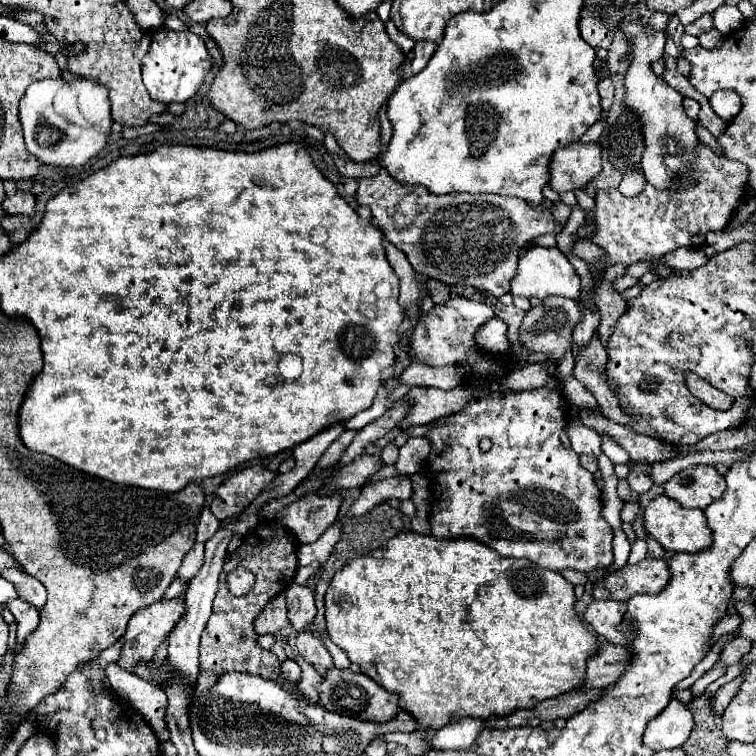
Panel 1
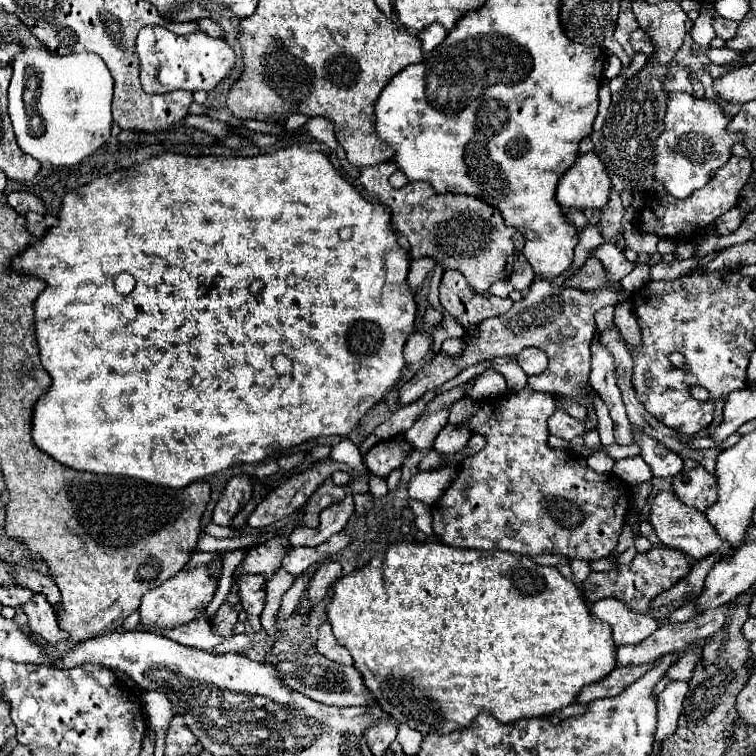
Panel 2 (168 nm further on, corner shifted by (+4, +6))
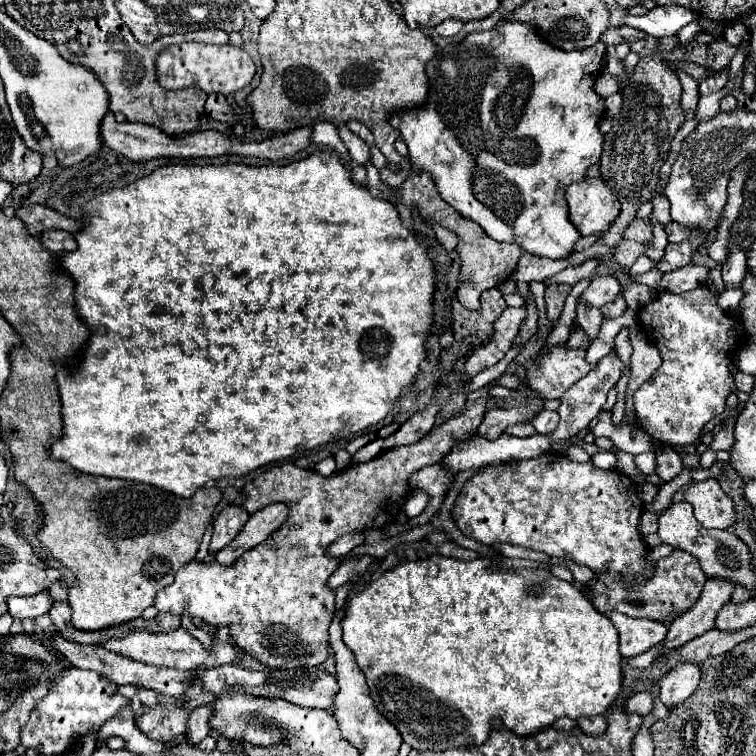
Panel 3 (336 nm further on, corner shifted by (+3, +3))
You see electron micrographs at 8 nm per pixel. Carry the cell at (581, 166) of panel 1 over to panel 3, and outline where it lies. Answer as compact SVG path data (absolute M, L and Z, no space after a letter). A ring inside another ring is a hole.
M586 178L580 184L570 184L566 190L566 200L570 208L570 222L578 228L580 236L602 236L606 228L618 218L620 214L620 202L610 192L610 188L602 180Z

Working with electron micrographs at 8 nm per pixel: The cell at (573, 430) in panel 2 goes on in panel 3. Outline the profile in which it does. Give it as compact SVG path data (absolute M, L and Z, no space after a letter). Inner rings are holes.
M542 410L540 414L536 414L532 418L532 426L536 428L536 432L540 434L548 434L556 428L558 424L558 412L550 412L550 410Z

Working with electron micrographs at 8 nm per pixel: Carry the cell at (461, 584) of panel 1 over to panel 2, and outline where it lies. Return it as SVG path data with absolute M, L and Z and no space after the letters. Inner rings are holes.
M439 541L425 543L389 543L385 551L379 551L367 565L357 567L353 573L343 575L333 585L333 595L327 605L327 621L333 627L335 641L343 645L351 657L353 665L359 669L365 685L375 695L377 703L385 713L395 717L399 723L405 723L423 735L427 733L451 733L459 727L469 725L479 713L489 713L501 723L513 723L523 717L541 717L559 711L573 703L575 695L589 683L601 681L615 667L615 643L607 623L591 619L585 601L575 587L567 581L555 567L537 565L527 555L515 555L509 551L479 551L479 549L459 549Z

